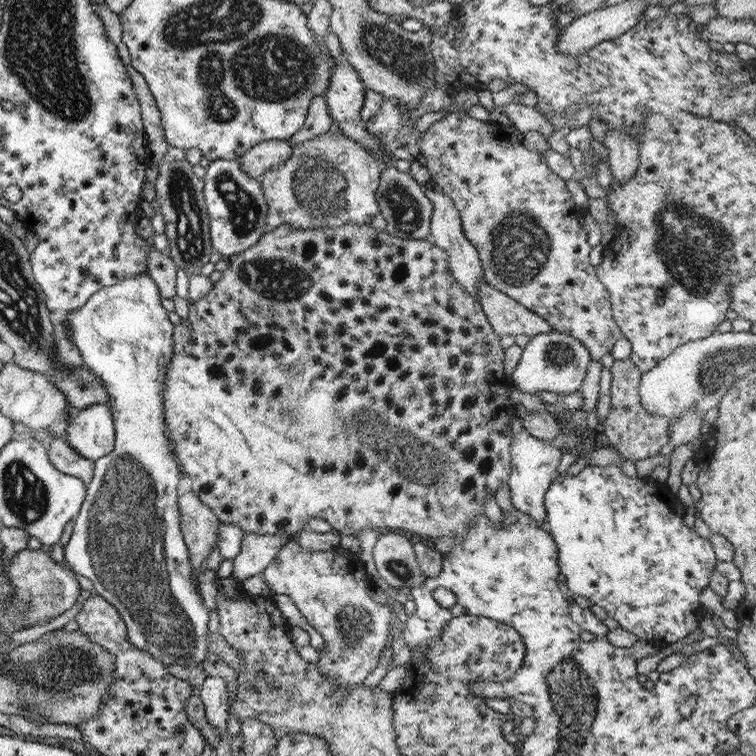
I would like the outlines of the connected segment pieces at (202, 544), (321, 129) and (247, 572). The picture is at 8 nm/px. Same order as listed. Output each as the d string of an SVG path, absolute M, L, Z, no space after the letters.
M191 491L178 496L179 526L181 536L189 552L191 570L196 578L202 571L201 563L215 549L215 533L219 523L207 508Z
M314 96L307 107L303 126L297 132L293 132L293 136L287 138L287 141L295 144L315 138L328 130L331 121L323 97Z
M241 532L239 551L230 556L230 561L233 563L230 578L245 580L263 573L279 553L281 546L295 539L297 539L297 535L257 535Z

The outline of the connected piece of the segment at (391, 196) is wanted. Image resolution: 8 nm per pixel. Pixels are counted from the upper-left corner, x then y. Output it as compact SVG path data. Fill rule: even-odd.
M381 166L380 180L375 190L378 212L385 219L384 231L403 240L421 240L429 237L432 204L424 196L423 188L406 172L399 172L393 166Z

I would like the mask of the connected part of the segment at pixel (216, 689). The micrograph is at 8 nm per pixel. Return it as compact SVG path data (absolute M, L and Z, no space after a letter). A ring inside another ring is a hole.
M207 677L201 689L196 691L205 709L205 718L214 728L216 735L225 731L226 717L228 716L227 685L223 678Z

